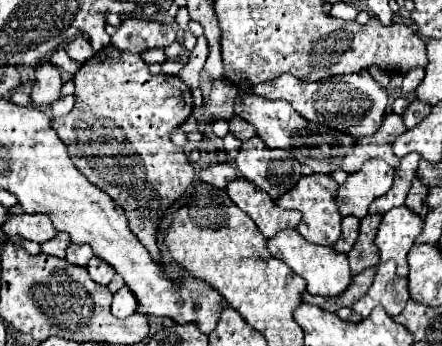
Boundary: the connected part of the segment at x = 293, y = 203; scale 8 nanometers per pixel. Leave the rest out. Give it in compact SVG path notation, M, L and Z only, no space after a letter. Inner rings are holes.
M310 175L310 177L300 177L300 181L282 197L276 199L276 205L282 209L298 209L302 213L302 221L298 223L296 231L314 243L320 245L334 245L340 235L340 221L342 215L338 213L338 205L334 203L334 191L338 189L338 183L330 175Z

